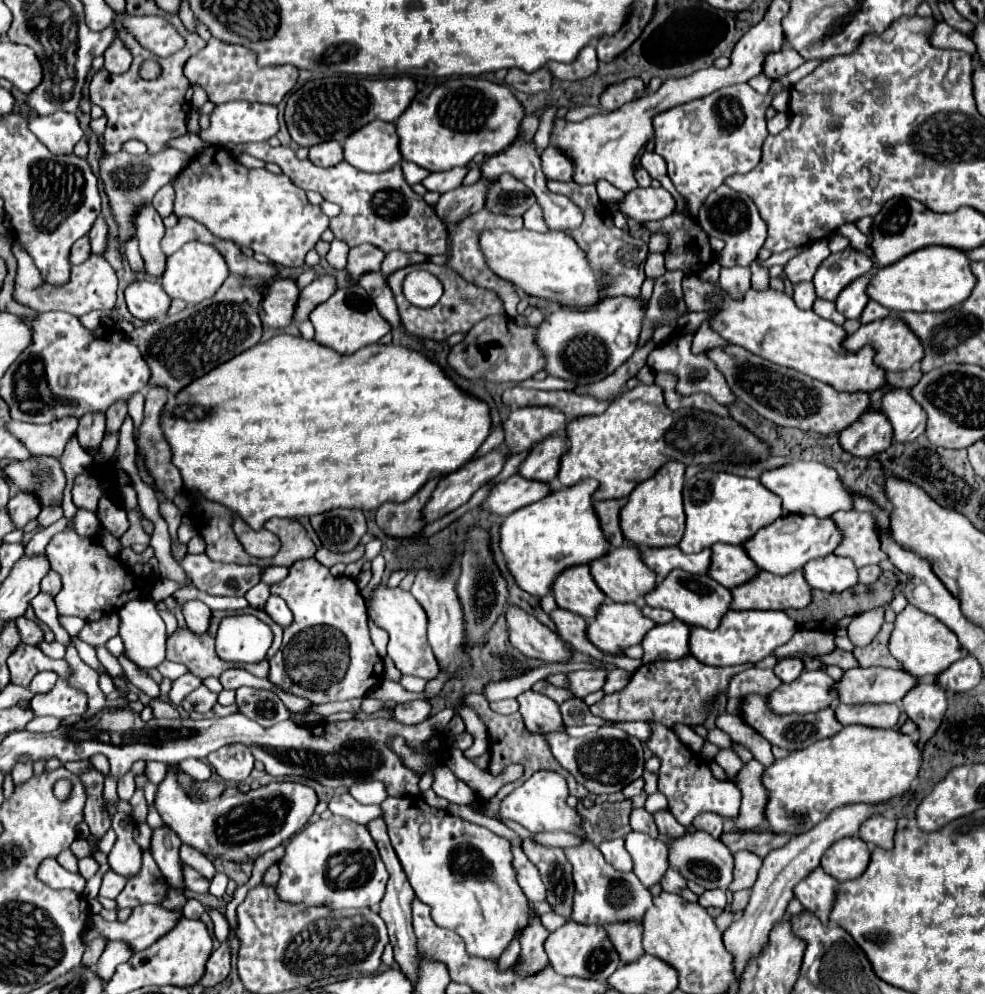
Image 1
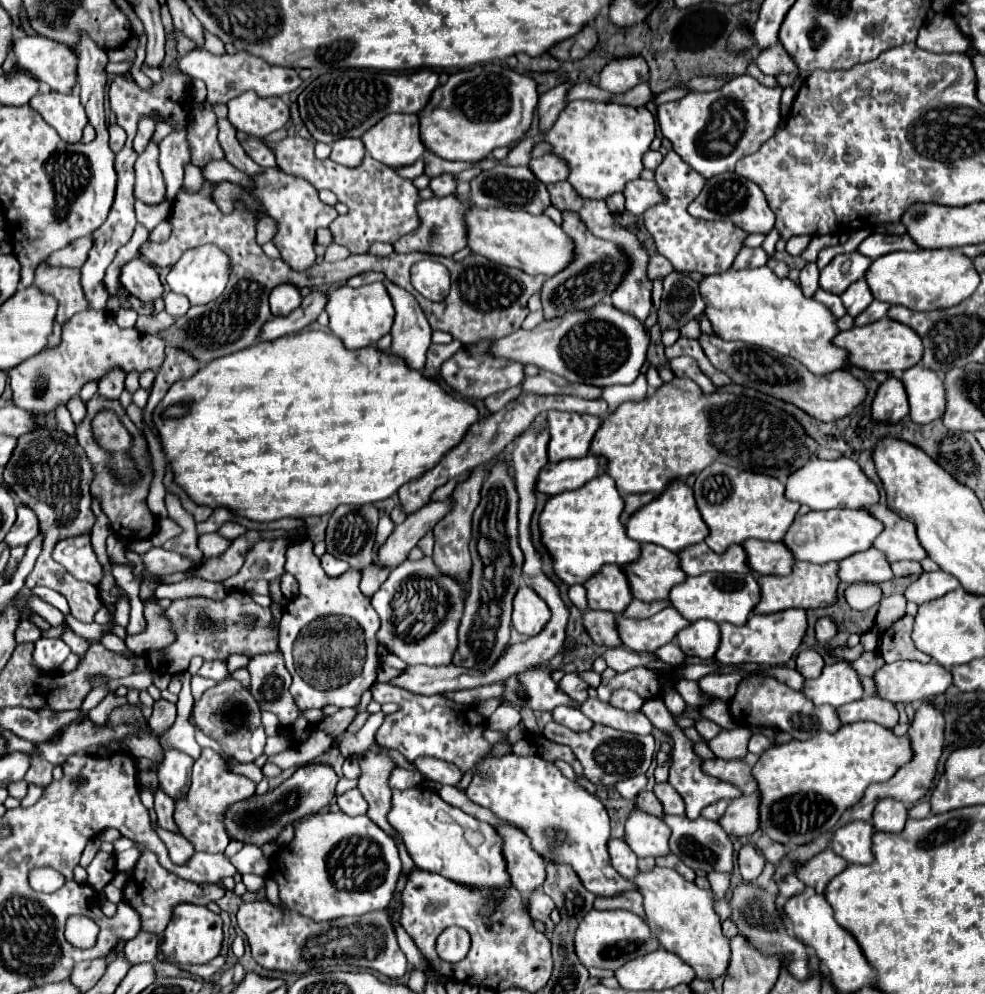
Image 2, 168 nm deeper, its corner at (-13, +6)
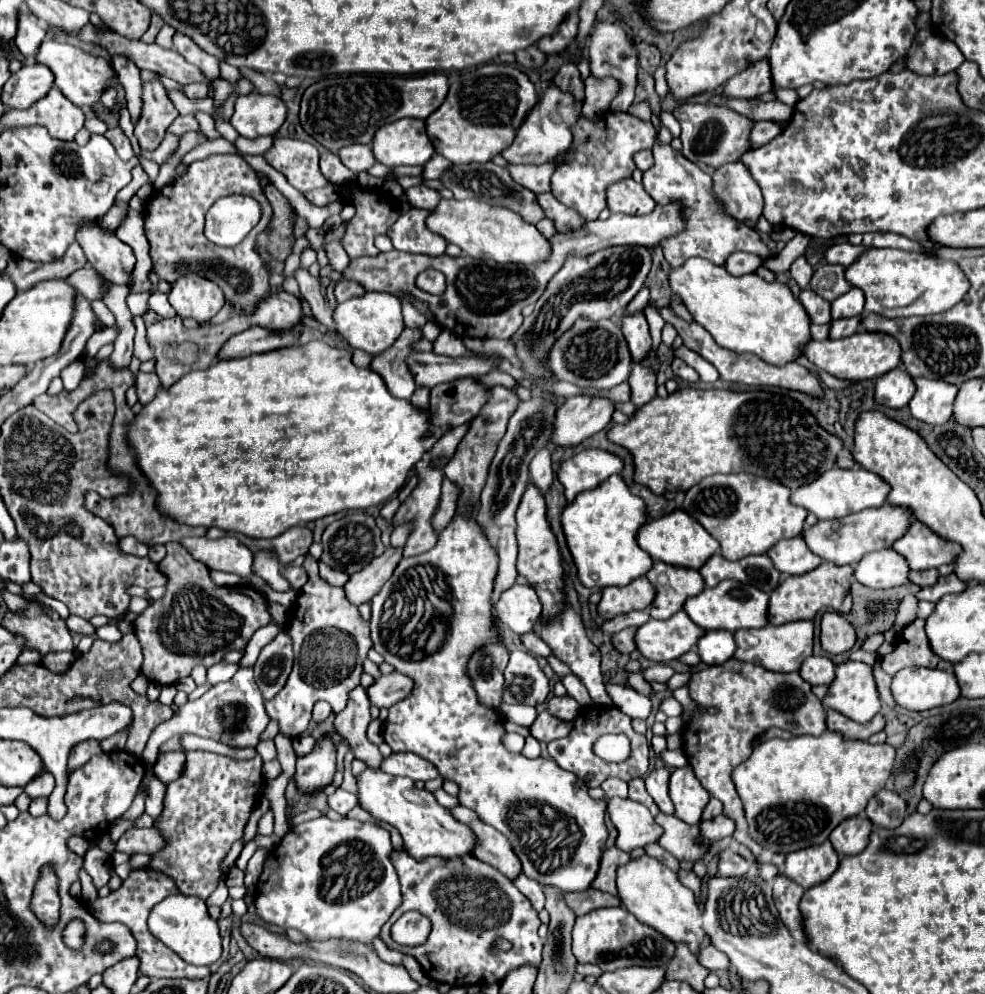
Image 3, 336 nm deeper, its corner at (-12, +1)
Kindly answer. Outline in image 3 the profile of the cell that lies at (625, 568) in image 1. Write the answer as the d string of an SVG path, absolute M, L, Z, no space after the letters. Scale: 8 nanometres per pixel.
M654 561L652 569L650 569L644 577L646 577L646 579L652 583L652 587L656 589L654 601L652 601L650 609L648 609L650 617L654 617L654 619L668 619L668 617L672 617L674 613L678 613L678 611L682 609L682 605L684 605L684 601L686 601L688 597L694 597L694 595L698 595L698 591L704 589L704 581L702 581L700 573L698 573L698 571L690 571L688 567L670 567L670 565L666 565L666 563Z

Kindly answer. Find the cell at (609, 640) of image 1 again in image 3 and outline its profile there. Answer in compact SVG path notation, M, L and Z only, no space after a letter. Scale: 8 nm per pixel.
M678 611L670 619L650 619L642 627L638 627L634 643L646 659L664 663L678 659L682 653L690 651L702 635L704 629L692 623L684 611Z

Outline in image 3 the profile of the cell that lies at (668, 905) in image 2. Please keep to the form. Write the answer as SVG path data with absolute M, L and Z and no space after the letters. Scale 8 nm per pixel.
M642 855L640 859L632 859L628 865L618 867L618 893L622 905L636 915L640 923L658 929L672 943L686 943L694 955L700 957L700 945L704 939L704 931L698 923L702 909L696 901L694 891L684 887L674 871L670 871L664 863L654 857Z

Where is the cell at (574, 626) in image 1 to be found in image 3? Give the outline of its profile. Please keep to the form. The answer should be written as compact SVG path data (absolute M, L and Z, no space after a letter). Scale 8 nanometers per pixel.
M630 627L630 629L624 629L624 631L618 631L610 637L614 649L618 649L620 653L632 653L636 647L634 647L634 631L636 627Z

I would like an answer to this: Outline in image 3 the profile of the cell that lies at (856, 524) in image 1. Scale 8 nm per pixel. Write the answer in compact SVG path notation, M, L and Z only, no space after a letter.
M912 521L906 535L902 535L902 539L898 539L892 545L892 549L898 551L908 561L910 569L924 571L932 567L936 569L944 563L952 563L960 547L956 543L948 543L942 537L934 535L920 521Z

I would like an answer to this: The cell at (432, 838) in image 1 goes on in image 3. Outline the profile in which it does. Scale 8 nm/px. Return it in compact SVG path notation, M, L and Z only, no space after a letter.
M366 769L358 777L358 801L368 813L390 823L400 831L404 839L404 849L414 859L462 859L466 855L472 855L474 847L478 845L476 835L464 823L458 823L458 819L454 819L454 815L444 809L432 793L416 789L412 779Z

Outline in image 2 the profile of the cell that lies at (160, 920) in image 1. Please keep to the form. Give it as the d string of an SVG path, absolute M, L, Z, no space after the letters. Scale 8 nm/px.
M139 932L137 938L133 938L131 942L127 942L123 946L123 956L131 966L151 962L151 960L155 960L157 946L159 946L159 942L155 942L155 938L151 938L151 934Z

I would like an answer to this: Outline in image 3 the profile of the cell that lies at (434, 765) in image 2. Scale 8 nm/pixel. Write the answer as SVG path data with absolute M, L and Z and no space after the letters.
M392 753L388 759L384 759L382 771L390 775L402 775L408 779L416 779L416 781L428 781L428 779L440 777L438 769L432 763L426 763L426 759L414 753Z

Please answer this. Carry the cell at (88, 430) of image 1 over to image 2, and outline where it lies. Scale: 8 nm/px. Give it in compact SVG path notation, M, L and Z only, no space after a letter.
M121 368L109 370L99 380L99 394L103 394L105 398L119 398L121 392L125 390L125 376L127 376L127 372Z

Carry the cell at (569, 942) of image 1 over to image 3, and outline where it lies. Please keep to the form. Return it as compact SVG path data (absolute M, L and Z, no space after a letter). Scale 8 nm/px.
M610 907L610 909L594 909L576 919L572 931L572 951L578 963L592 963L598 965L602 971L616 971L630 965L658 965L666 967L672 959L676 945L668 941L664 935L654 931L652 927L640 923L630 911L624 907Z

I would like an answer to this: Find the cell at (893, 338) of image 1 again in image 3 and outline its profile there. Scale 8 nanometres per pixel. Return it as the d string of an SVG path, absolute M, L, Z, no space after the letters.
M858 331L844 339L826 339L826 341L810 341L806 345L804 355L822 371L840 377L840 379L872 379L888 373L902 365L902 349L892 335Z

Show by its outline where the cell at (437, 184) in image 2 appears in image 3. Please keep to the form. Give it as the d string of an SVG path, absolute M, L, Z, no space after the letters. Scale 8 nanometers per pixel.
M418 185L418 187L412 187L406 191L406 199L412 207L418 207L418 209L434 209L442 195L436 191L436 189L430 189L426 185Z

